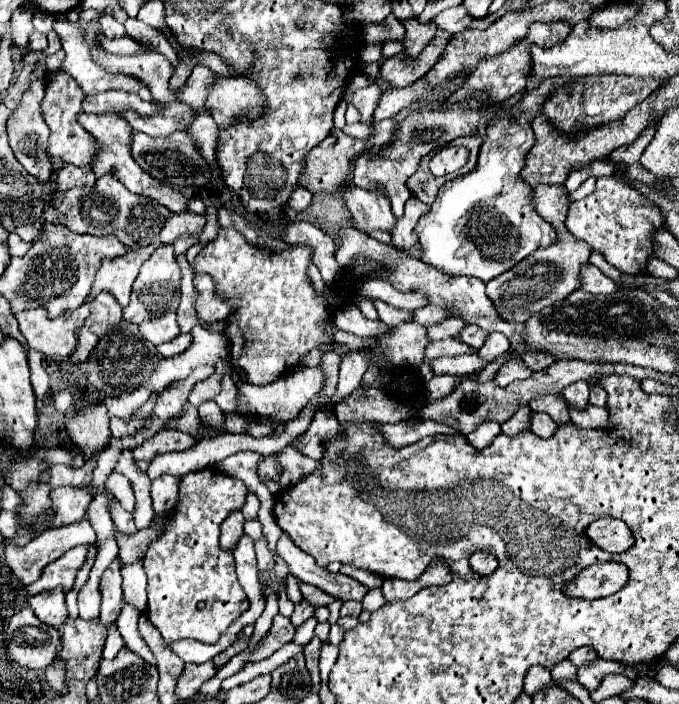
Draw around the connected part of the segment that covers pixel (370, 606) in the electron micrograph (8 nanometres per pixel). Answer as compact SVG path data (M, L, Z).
M373 588L373 590L369 590L367 594L365 594L365 598L363 598L363 610L367 610L367 612L375 612L375 610L379 610L383 604L385 604L385 598L383 598L383 592L381 592L381 588Z

